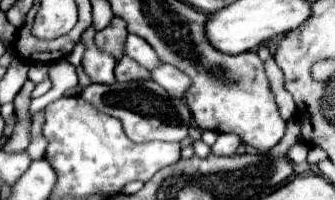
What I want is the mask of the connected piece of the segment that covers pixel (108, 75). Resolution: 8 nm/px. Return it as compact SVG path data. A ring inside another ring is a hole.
M90 25L84 33L82 33L82 43L86 47L86 53L84 53L84 59L82 59L82 65L86 69L86 73L90 75L90 79L94 83L112 83L116 81L114 79L114 65L116 65L116 59L108 53L100 53L100 49L96 47L94 43L94 35L96 35L96 29L94 25Z

